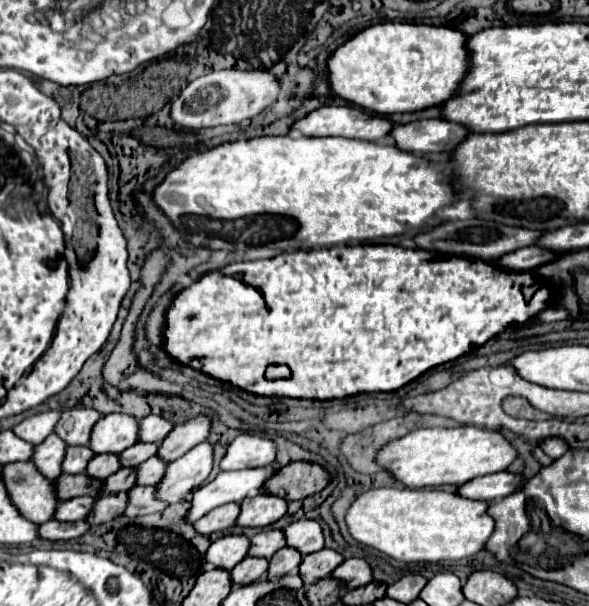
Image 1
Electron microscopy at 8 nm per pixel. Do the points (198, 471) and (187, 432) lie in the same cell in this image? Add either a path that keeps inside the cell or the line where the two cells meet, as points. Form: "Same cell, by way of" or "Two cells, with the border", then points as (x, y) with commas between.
Two cells, with the border (167, 464), (173, 463), (178, 457), (188, 453), (192, 447), (206, 441)

